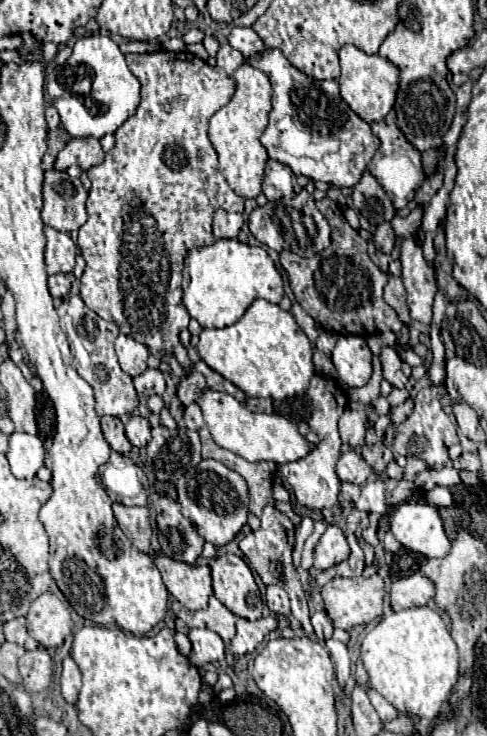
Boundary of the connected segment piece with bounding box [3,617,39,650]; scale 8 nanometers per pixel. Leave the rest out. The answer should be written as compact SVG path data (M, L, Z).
M19 617L15 618L15 620L5 622L5 624L3 624L3 628L5 628L5 638L7 638L7 641L9 642L17 642L17 644L25 646L27 650L35 650L39 644L27 634L27 628L25 625L25 617Z

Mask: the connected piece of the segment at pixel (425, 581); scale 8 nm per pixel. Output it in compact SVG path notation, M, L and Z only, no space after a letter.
M415 572L407 578L399 578L391 586L393 612L401 612L401 610L413 608L413 606L429 606L436 610L433 604L434 596L435 584L423 572Z

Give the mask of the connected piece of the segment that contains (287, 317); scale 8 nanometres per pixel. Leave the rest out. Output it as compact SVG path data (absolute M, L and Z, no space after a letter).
M261 298L255 300L235 324L199 334L201 360L251 398L285 400L307 392L313 378L311 354L313 346L293 314Z

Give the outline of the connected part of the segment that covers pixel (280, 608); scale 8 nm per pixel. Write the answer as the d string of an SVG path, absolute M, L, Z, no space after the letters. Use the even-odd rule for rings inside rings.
M269 586L267 588L267 606L275 614L289 616L289 596L281 586Z

